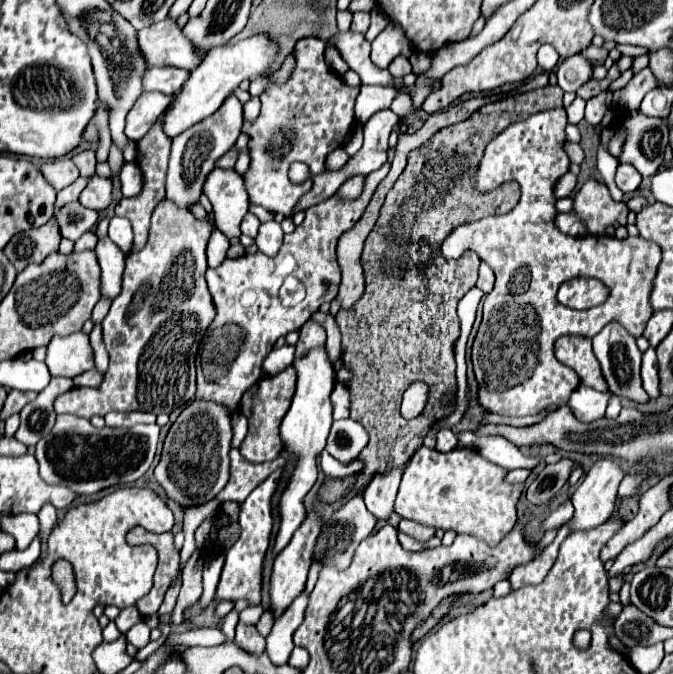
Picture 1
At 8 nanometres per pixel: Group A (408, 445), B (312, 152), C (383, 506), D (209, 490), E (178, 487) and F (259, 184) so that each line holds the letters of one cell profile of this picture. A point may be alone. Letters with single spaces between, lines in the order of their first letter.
A
B F
C
D E

